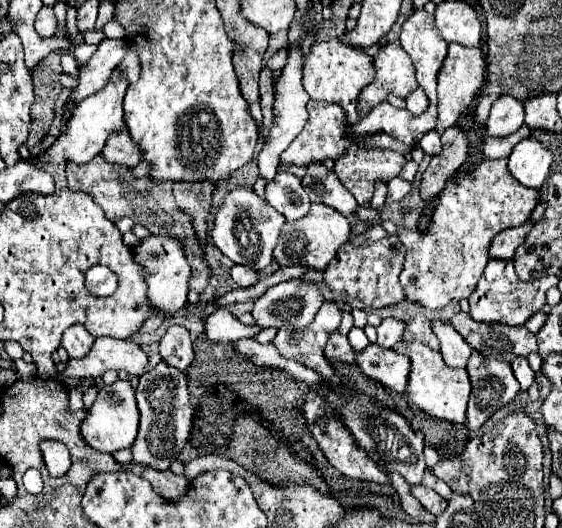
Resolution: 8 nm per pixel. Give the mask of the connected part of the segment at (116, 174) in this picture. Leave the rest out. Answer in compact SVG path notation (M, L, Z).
M103 155L93 157L85 165L77 165L73 161L67 161L67 181L71 191L85 191L93 197L93 201L105 211L105 215L111 221L119 221L121 217L131 217L135 223L147 227L155 235L173 235L179 237L185 245L187 261L193 265L193 277L191 277L191 289L197 293L203 293L211 279L211 267L205 261L205 253L199 245L199 239L195 235L191 215L177 207L175 197L171 193L173 181L155 183L151 177L135 177L131 167L125 165L111 165L105 161Z

